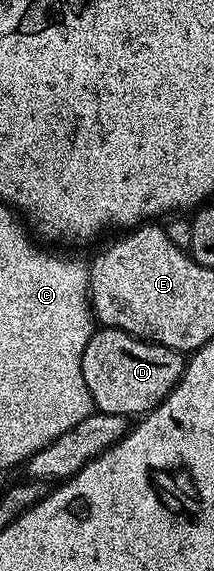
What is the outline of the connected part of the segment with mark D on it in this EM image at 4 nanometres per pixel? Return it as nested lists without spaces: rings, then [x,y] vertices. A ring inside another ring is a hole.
[[[105,327],[95,328],[82,356],[84,383],[88,383],[95,410],[125,419],[137,418],[155,409],[174,390],[186,363],[187,358],[176,349],[141,341],[130,333]]]

